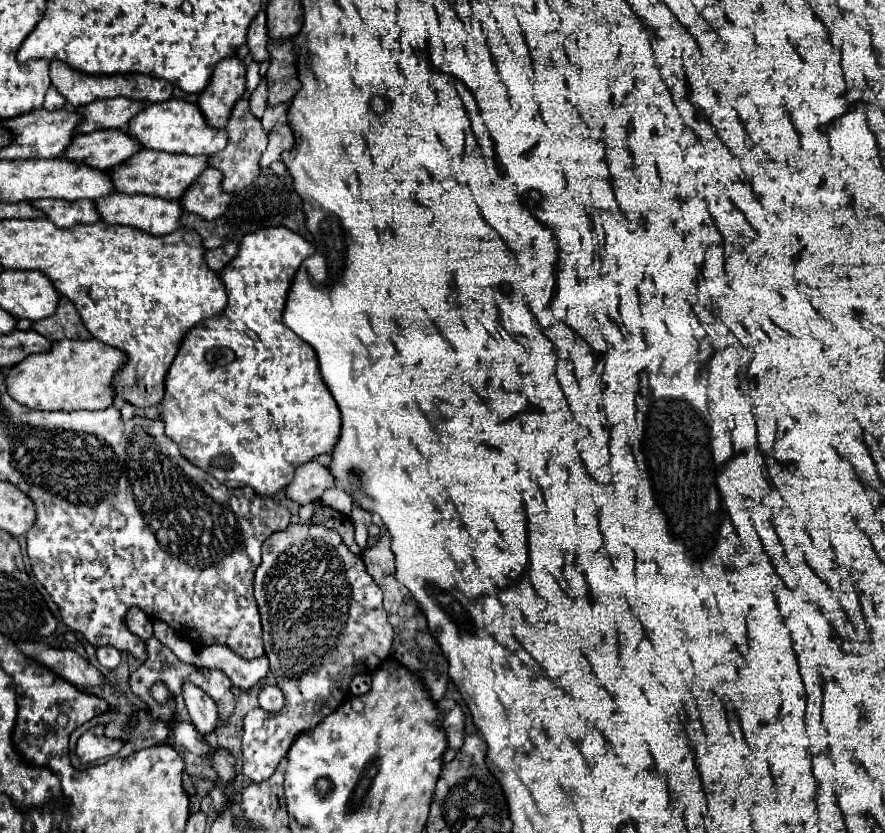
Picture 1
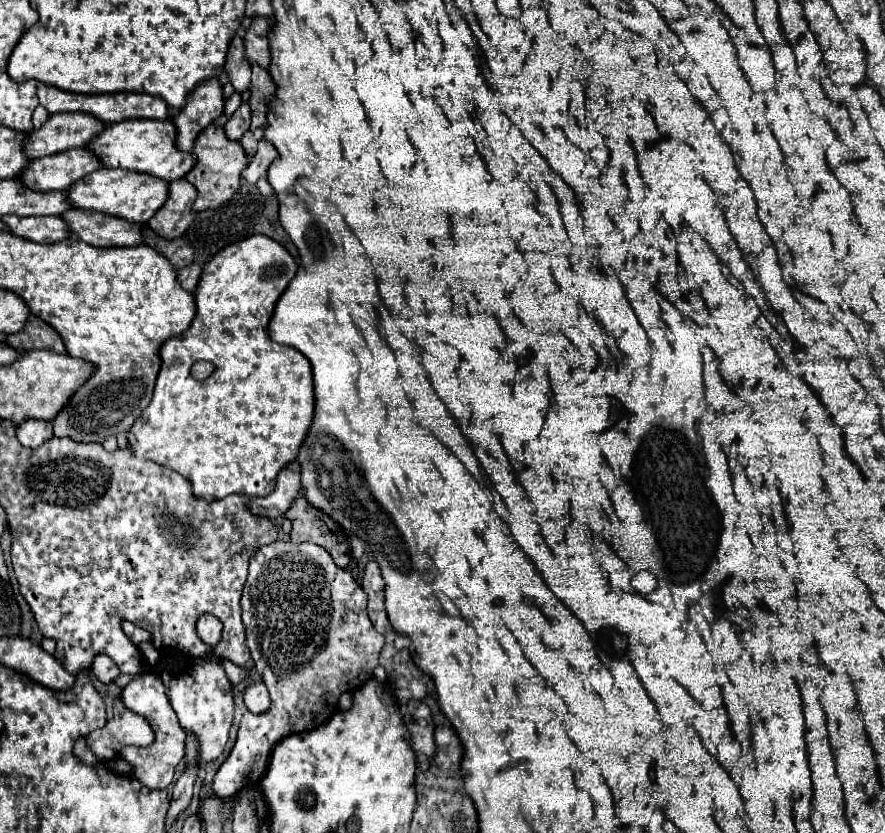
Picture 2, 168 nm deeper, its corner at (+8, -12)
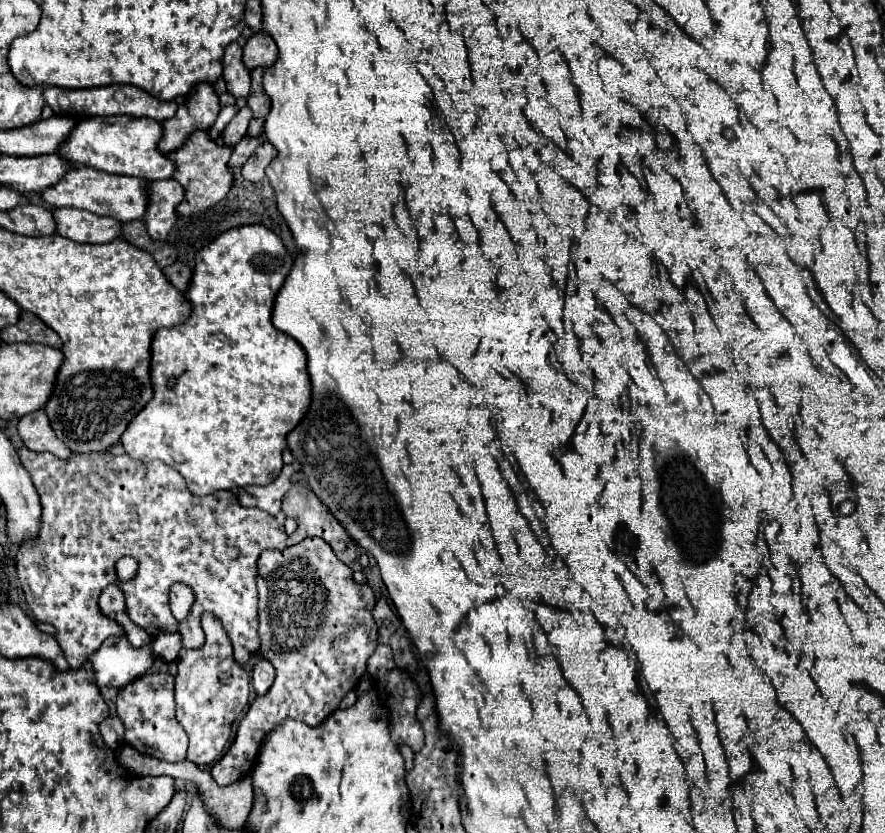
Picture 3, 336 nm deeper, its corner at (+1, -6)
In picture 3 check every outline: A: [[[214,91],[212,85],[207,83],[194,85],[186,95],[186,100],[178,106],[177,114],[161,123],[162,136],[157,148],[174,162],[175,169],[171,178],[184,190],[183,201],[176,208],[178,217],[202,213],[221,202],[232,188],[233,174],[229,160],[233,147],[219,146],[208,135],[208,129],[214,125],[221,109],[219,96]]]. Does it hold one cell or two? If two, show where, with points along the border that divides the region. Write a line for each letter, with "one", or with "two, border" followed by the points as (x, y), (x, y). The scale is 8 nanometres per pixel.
A: two, border (207, 131), (197, 129), (181, 146), (166, 154)

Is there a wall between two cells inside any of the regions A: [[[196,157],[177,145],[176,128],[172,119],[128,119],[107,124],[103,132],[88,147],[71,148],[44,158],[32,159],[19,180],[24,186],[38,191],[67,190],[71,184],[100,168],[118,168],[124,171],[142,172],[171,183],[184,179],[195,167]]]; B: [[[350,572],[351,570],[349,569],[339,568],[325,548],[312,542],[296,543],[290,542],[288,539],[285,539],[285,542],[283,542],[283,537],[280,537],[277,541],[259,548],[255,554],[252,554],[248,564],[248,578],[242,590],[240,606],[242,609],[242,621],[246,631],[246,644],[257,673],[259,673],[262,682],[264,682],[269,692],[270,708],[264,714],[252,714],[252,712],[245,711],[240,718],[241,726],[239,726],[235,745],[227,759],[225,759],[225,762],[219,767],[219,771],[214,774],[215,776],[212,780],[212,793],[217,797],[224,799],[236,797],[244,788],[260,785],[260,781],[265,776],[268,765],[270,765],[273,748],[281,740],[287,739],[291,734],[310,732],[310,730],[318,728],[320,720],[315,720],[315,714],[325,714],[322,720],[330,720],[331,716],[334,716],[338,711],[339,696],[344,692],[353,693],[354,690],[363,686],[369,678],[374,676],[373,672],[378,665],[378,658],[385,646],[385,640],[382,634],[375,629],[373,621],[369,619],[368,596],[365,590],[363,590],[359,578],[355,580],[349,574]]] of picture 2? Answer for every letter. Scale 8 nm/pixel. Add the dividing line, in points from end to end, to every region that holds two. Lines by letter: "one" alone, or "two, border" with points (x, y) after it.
A: two, border (87, 148), (98, 157), (104, 166)
B: one

